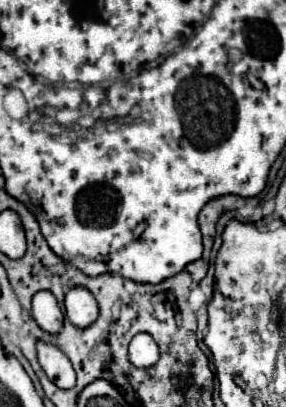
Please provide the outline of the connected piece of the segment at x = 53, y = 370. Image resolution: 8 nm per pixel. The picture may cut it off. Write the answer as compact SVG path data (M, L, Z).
M39 340L37 342L37 356L39 356L41 368L45 370L45 374L49 376L51 382L55 382L59 388L73 388L75 386L75 370L71 366L69 358L55 344Z

